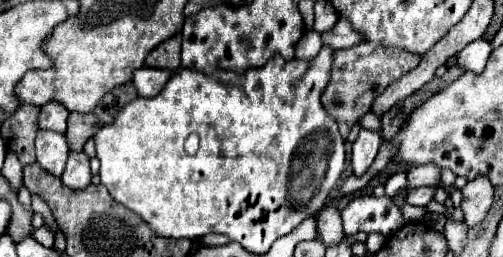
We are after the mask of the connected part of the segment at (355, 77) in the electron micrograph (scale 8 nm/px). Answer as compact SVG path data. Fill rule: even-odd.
M366 42L334 52L330 80L322 92L322 104L328 108L328 114L336 118L344 140L348 138L350 128L372 110L374 100L388 88L388 84L414 70L418 62L420 56L412 56L410 52L388 52L386 48L376 48L376 44Z

